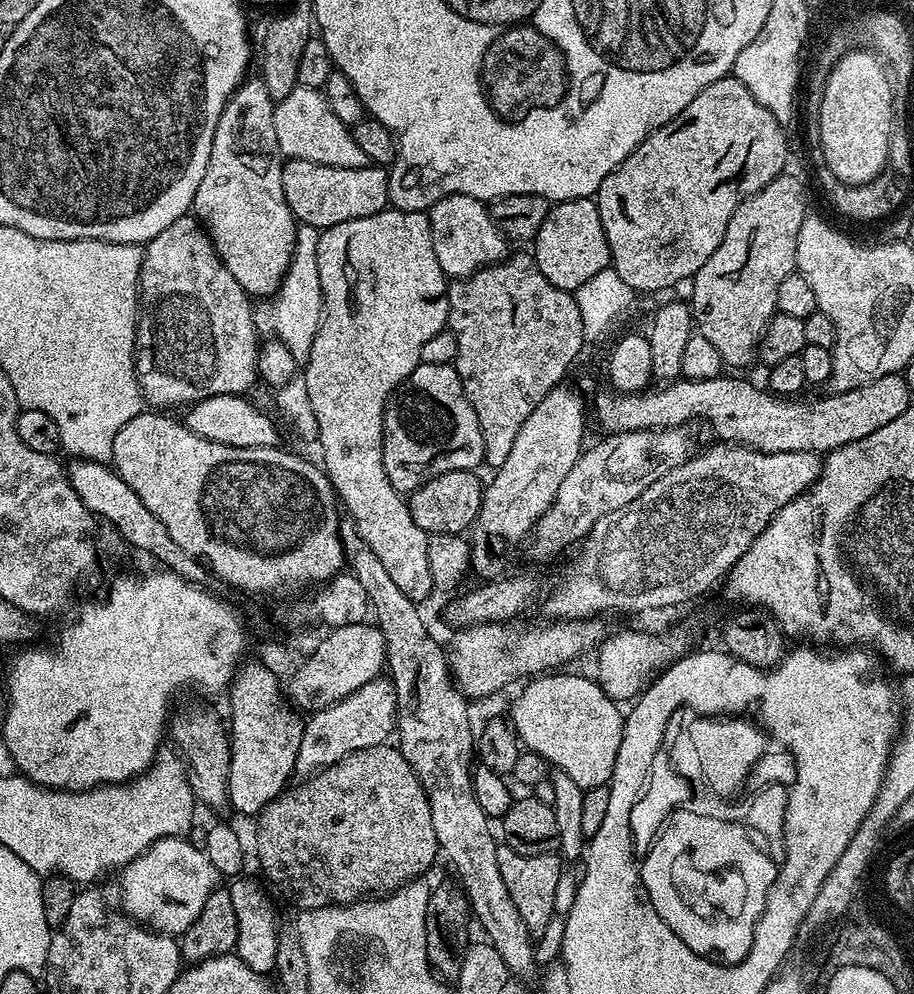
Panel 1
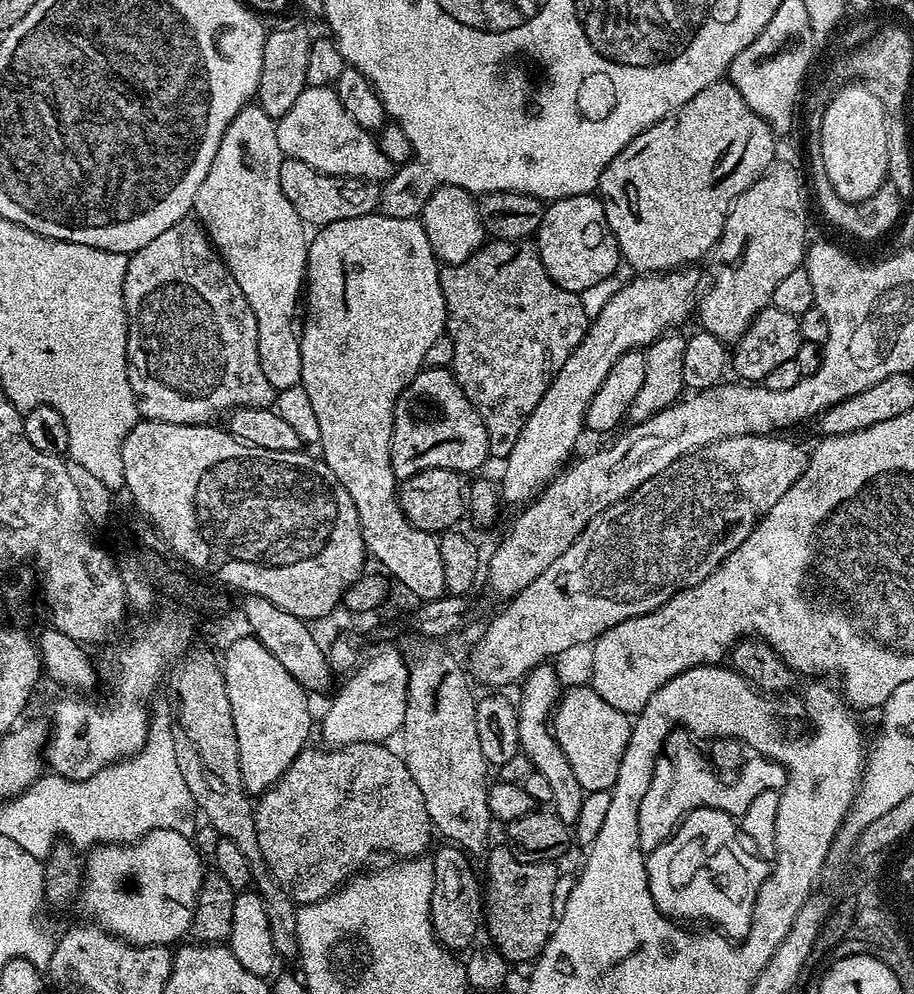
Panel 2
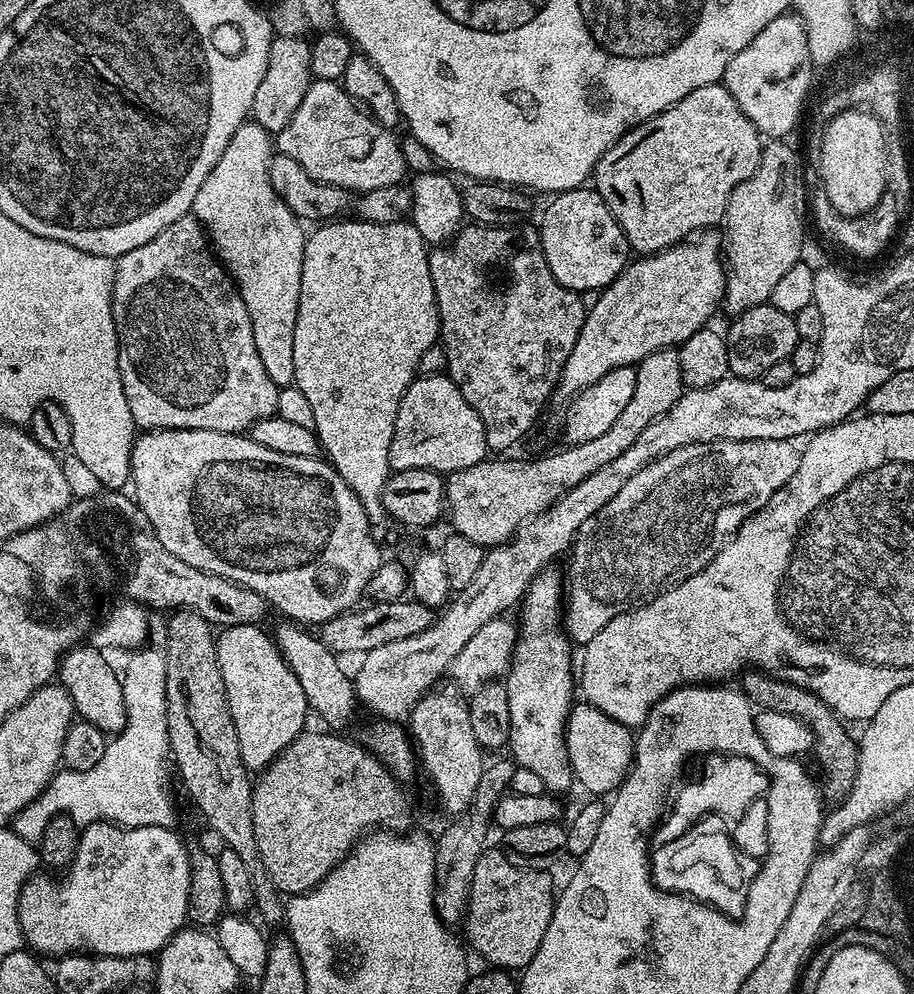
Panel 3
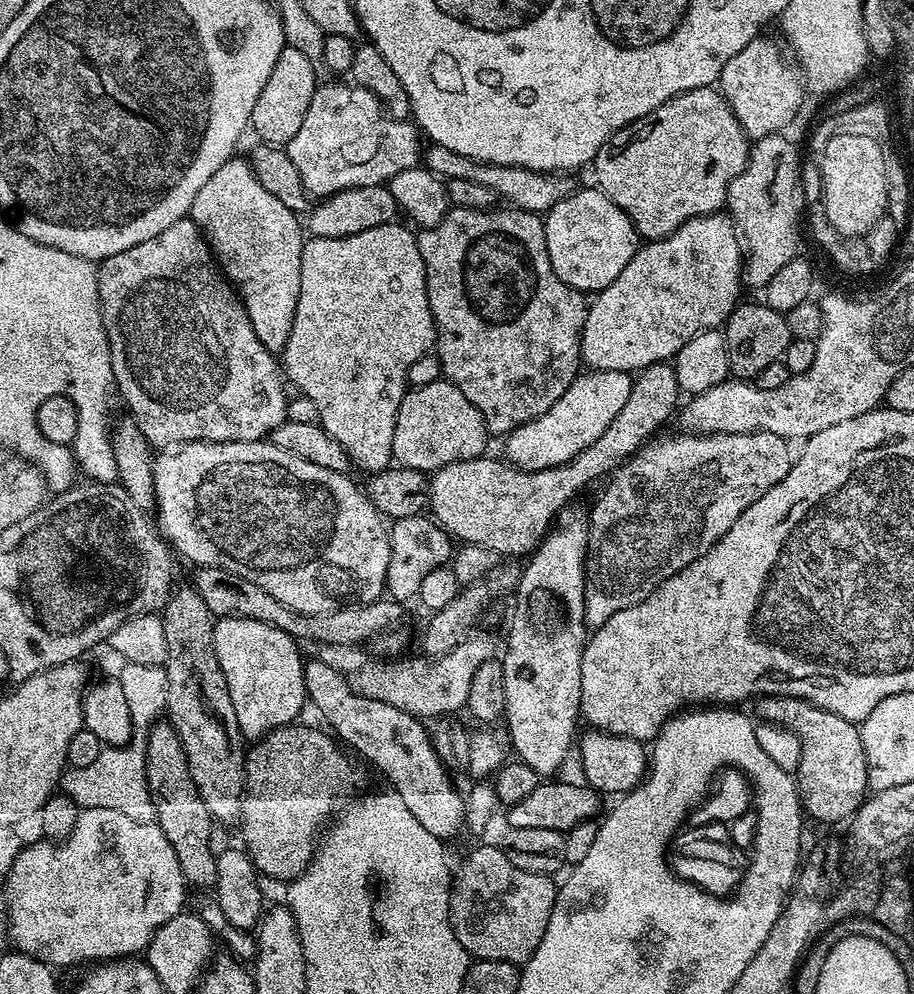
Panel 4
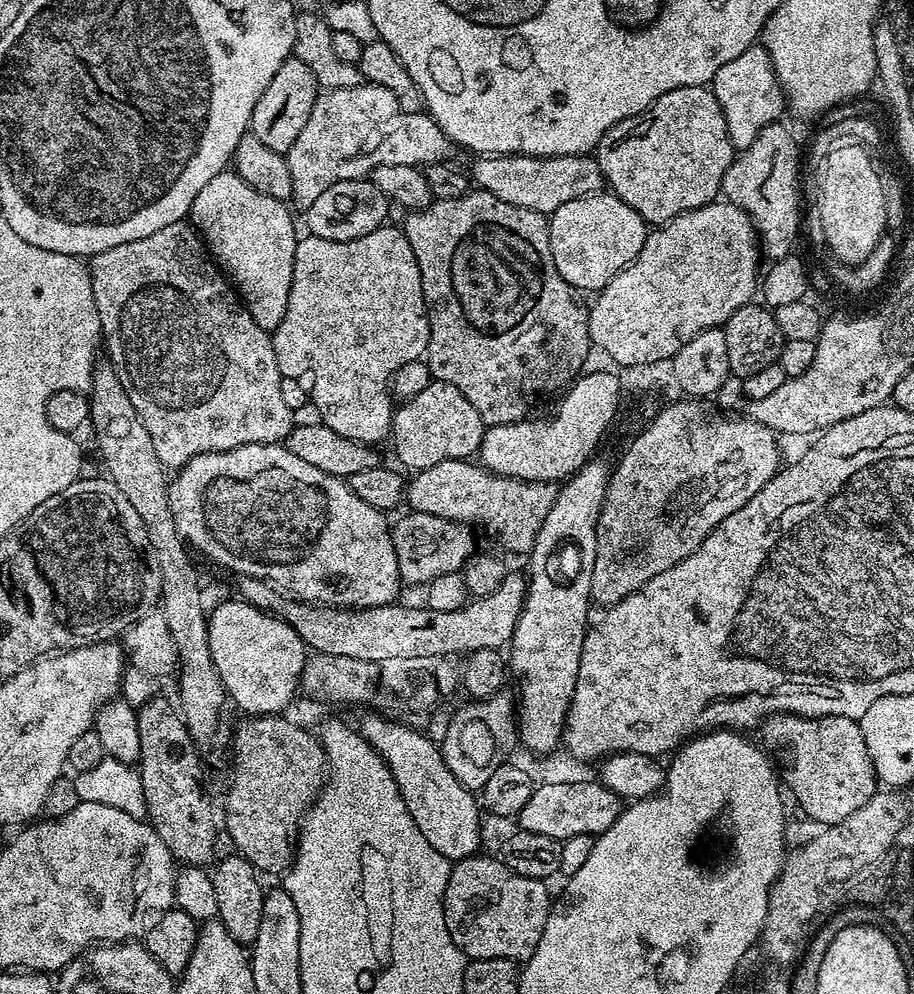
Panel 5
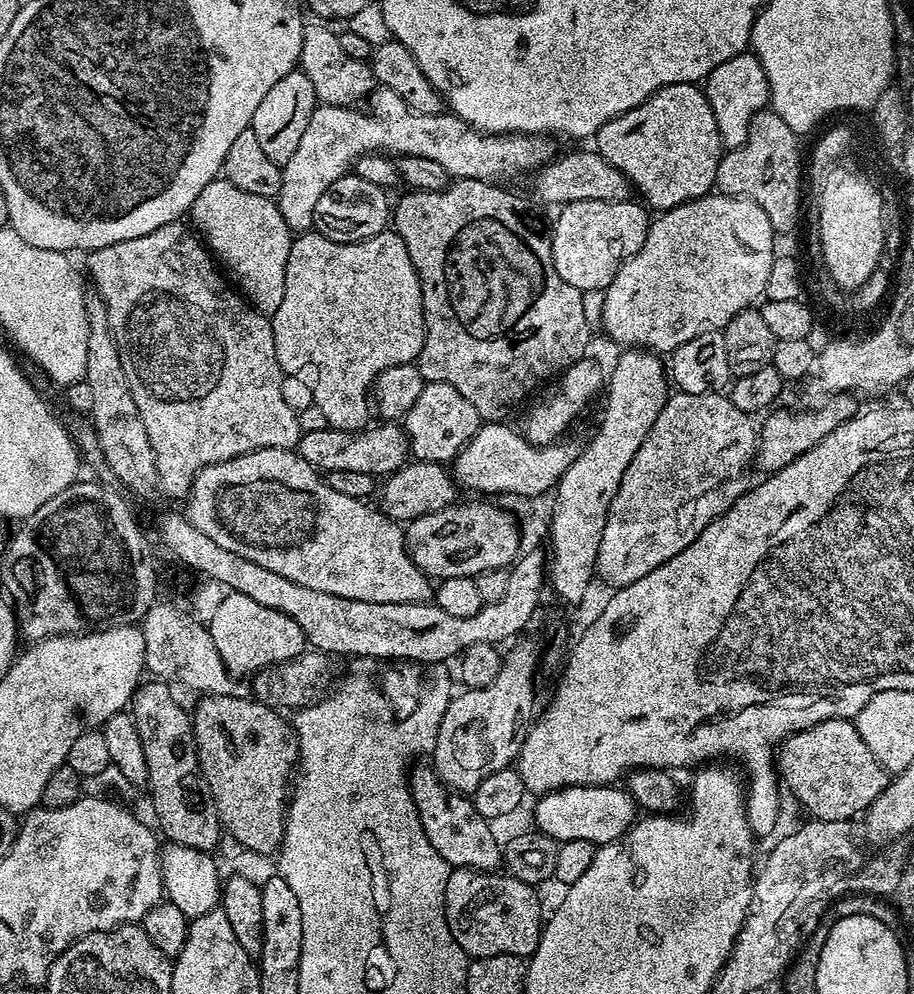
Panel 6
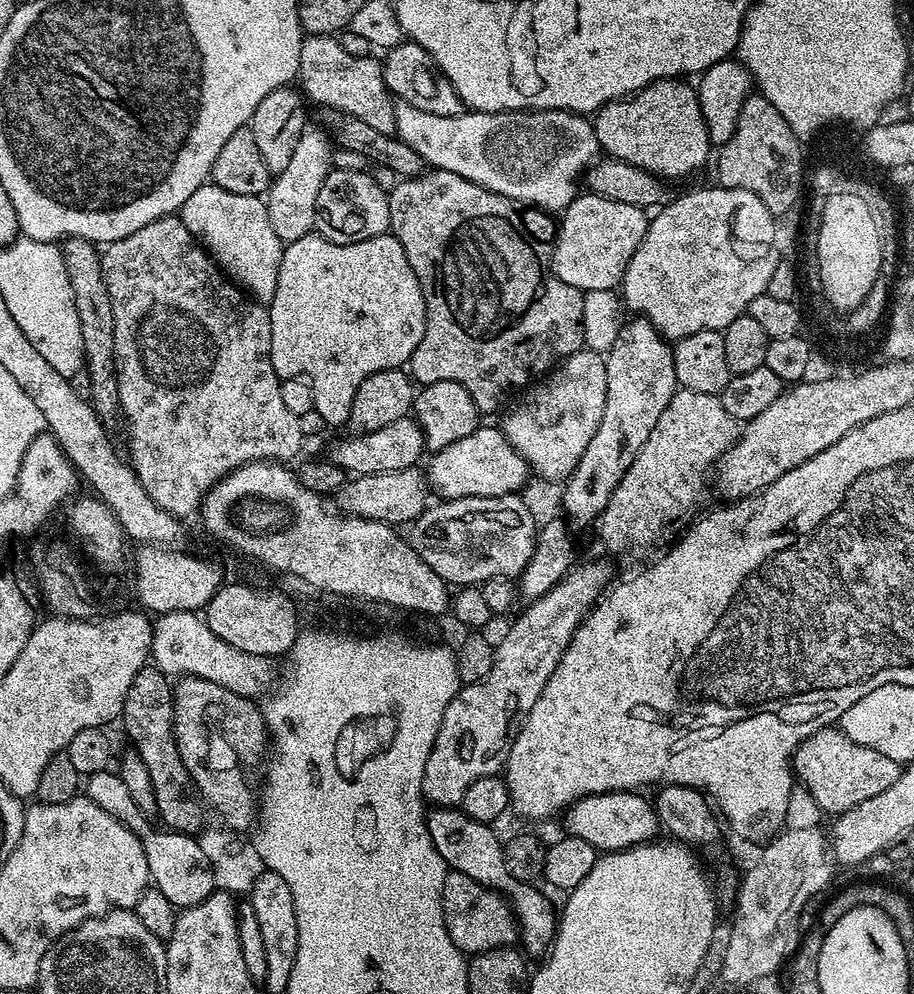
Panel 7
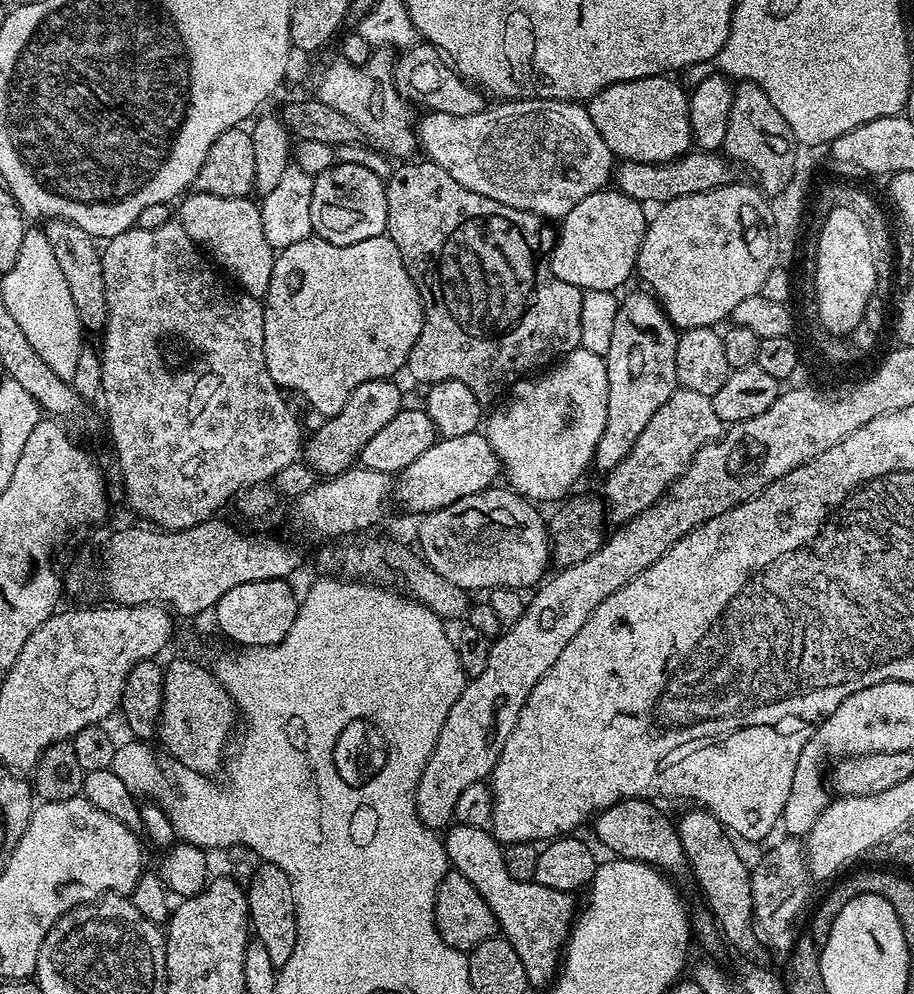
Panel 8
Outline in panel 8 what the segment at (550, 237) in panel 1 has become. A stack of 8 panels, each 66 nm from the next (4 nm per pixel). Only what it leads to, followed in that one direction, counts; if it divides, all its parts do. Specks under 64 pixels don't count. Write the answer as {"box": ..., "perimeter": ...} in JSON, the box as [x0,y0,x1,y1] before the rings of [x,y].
{"box":[550,190,648,293],"perimeter":[[[601,190],[582,198],[562,218],[564,225],[550,261],[553,274],[584,292],[615,293],[636,272],[638,250],[648,228],[644,212],[645,205],[640,201],[615,190]]]}

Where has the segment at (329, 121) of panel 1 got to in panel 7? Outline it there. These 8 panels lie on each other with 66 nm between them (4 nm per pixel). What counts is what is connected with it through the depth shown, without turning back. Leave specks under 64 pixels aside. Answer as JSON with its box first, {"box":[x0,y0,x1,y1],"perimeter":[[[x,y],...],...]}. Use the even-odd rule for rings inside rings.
{"box":[266,102,602,242],"perimeter":[[[403,102],[395,105],[395,135],[406,142],[424,159],[425,165],[441,168],[450,174],[458,174],[491,192],[515,200],[521,206],[537,204],[559,213],[578,195],[576,183],[581,183],[588,169],[596,163],[602,149],[591,119],[575,112],[563,112],[557,108],[525,110],[522,112],[473,112],[466,110],[461,116],[426,114]],[[324,130],[319,131],[302,132],[286,170],[274,176],[266,193],[270,224],[274,226],[274,234],[278,234],[278,238],[285,242],[309,235],[316,227],[318,190],[322,190],[322,182],[333,167],[334,151],[334,144],[329,133]]]}

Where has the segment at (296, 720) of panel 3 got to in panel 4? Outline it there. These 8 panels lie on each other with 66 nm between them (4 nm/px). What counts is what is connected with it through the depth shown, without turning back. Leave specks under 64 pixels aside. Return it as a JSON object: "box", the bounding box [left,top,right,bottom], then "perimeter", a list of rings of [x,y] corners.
{"box":[214,616,306,742],"perimeter":[[[221,616],[214,623],[214,654],[218,654],[218,666],[222,666],[222,674],[226,678],[226,686],[230,690],[230,698],[234,706],[234,714],[238,718],[238,726],[248,742],[256,742],[275,730],[288,724],[295,724],[301,719],[300,711],[306,708],[304,691],[305,657],[300,657],[301,645],[292,639],[290,634],[278,630],[274,626],[266,626],[266,622],[254,622],[254,618],[238,618],[237,616]]]}

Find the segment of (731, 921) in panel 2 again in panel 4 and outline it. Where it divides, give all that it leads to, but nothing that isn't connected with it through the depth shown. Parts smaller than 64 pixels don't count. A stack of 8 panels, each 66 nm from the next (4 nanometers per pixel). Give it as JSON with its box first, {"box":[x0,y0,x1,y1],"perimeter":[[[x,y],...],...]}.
{"box":[670,824,746,897],"perimeter":[[[707,824],[701,828],[689,827],[681,831],[670,845],[672,871],[686,882],[696,884],[715,896],[727,897],[740,887],[746,868],[740,864],[741,849],[732,843],[729,829],[722,824]]]}

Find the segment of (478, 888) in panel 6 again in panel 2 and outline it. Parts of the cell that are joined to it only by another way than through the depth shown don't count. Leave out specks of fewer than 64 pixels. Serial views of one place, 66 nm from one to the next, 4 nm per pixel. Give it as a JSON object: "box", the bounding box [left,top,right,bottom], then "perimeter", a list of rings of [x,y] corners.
{"box":[486,846,558,965],"perimeter":[[[507,846],[489,847],[487,856],[486,928],[488,924],[491,947],[513,965],[527,965],[535,961],[552,936],[554,921],[558,916],[557,865],[547,860],[522,862]]]}

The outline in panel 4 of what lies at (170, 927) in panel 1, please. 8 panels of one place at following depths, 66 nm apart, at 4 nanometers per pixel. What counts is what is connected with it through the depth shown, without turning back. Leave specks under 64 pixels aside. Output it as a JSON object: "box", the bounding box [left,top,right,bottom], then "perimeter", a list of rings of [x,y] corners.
{"box":[2,808,186,970],"perimeter":[[[86,808],[81,811],[74,830],[70,831],[70,836],[66,837],[63,843],[53,843],[45,838],[38,840],[37,844],[32,844],[29,848],[28,845],[21,847],[20,853],[10,866],[8,876],[2,882],[4,900],[8,903],[8,921],[6,921],[8,939],[14,945],[15,951],[25,952],[56,970],[61,970],[60,968],[66,967],[67,964],[80,964],[83,960],[107,962],[117,958],[132,958],[147,949],[153,934],[160,926],[170,922],[179,912],[185,911],[186,881],[182,874],[182,866],[178,866],[178,857],[174,855],[174,849],[170,847],[170,842],[166,842],[166,834],[162,834],[159,824],[155,822],[126,818],[126,814],[118,814],[118,810]]]}

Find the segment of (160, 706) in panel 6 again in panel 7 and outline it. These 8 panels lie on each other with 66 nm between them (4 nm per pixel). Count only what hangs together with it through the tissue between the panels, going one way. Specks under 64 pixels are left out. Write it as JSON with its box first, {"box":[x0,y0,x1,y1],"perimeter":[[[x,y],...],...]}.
{"box":[122,666,206,834],"perimeter":[[[146,666],[141,672],[134,674],[134,682],[130,682],[130,690],[126,690],[122,721],[124,720],[124,728],[132,739],[131,747],[142,758],[142,762],[146,762],[146,770],[150,770],[150,782],[154,786],[156,799],[155,813],[168,823],[164,824],[171,831],[196,834],[206,824],[205,805],[194,791],[192,775],[188,773],[178,754],[176,736],[172,733],[173,691],[173,681],[165,673],[155,666]]]}

